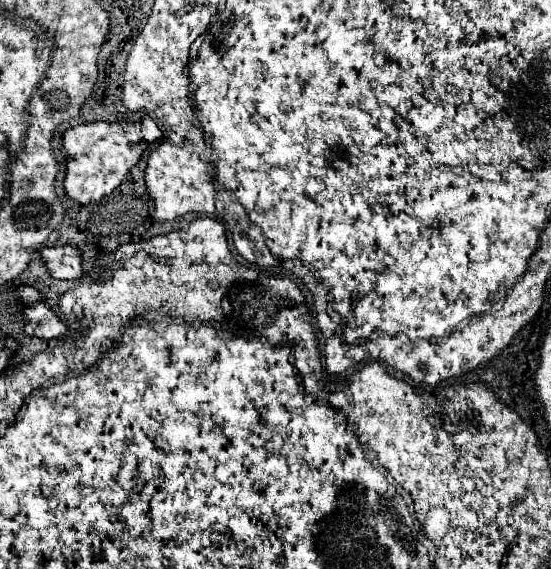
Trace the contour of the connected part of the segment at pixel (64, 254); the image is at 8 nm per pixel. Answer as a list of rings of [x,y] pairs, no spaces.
[[[71,244],[57,246],[57,248],[43,248],[41,256],[47,262],[51,276],[55,276],[59,280],[81,278],[85,274],[81,250],[71,246]]]

